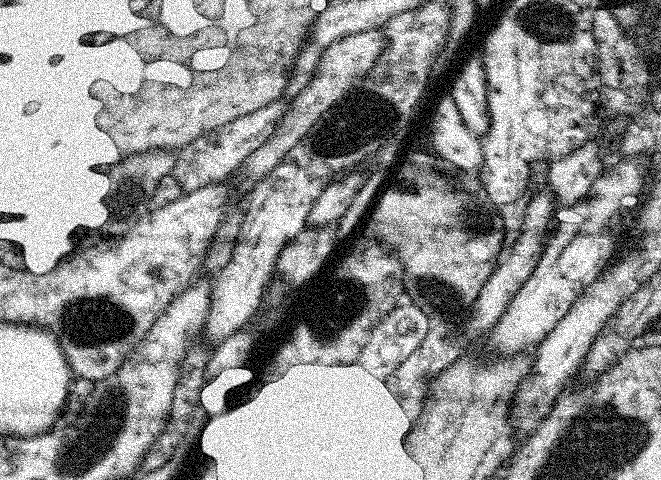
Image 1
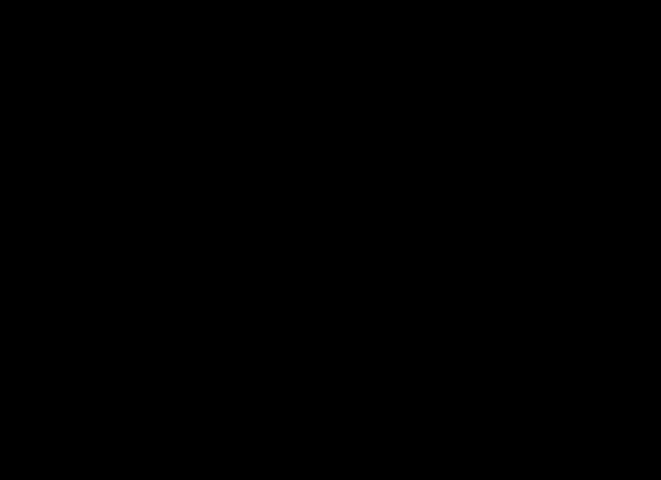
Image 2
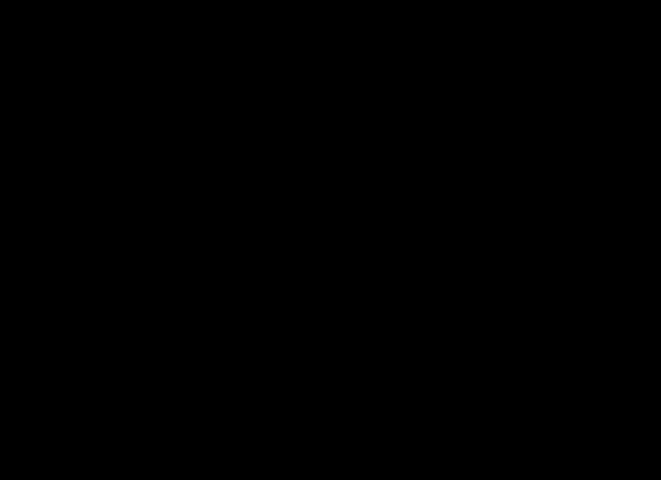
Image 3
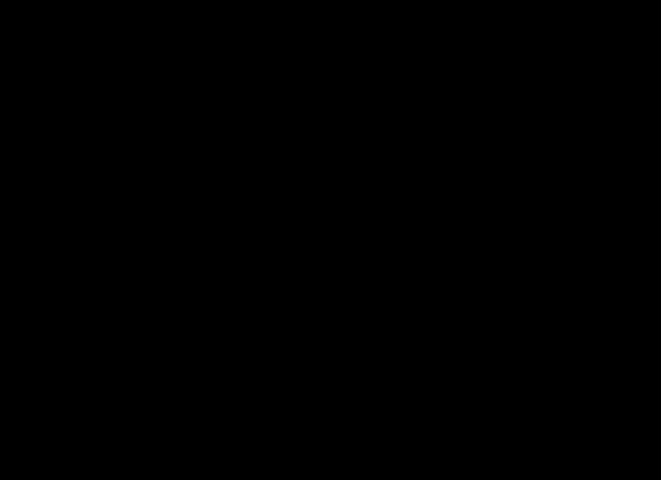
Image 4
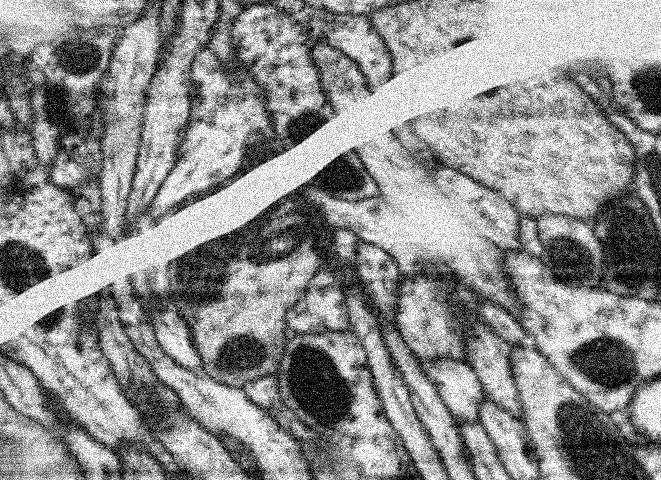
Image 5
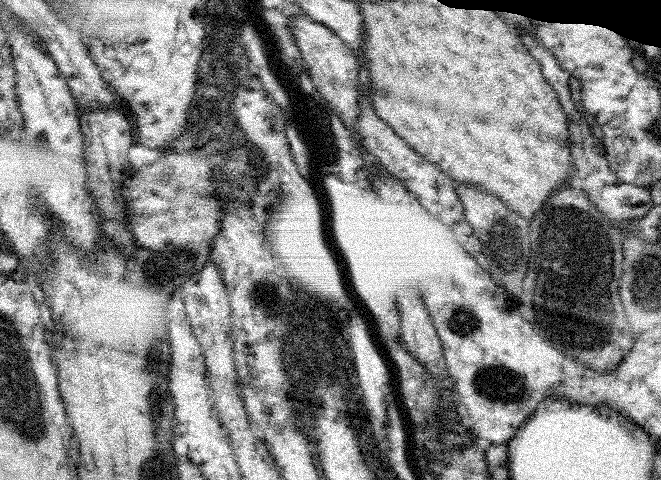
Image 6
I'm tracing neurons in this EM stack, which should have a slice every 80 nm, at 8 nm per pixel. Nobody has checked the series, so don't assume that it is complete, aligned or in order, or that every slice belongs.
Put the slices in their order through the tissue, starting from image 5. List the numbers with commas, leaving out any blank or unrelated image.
5, 1, 6

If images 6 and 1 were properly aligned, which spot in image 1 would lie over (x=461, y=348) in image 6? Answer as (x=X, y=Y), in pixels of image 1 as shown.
(x=150, y=299)

